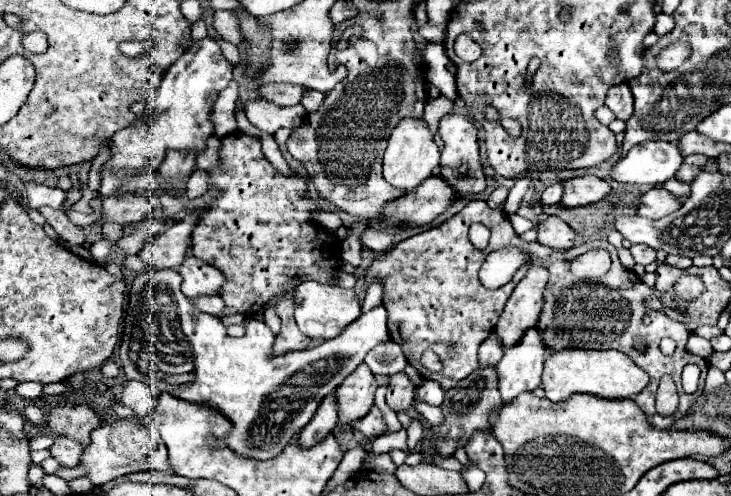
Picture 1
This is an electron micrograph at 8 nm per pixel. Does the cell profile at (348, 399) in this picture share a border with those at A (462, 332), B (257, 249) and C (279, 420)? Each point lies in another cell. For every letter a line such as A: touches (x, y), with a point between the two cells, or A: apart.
A: apart
B: apart
C: touches (346, 377)

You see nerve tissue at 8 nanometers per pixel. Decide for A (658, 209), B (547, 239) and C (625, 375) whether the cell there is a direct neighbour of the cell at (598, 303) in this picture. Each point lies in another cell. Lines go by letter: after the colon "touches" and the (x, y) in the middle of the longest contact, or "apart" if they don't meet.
A: apart
B: touches (552, 249)
C: touches (616, 350)

